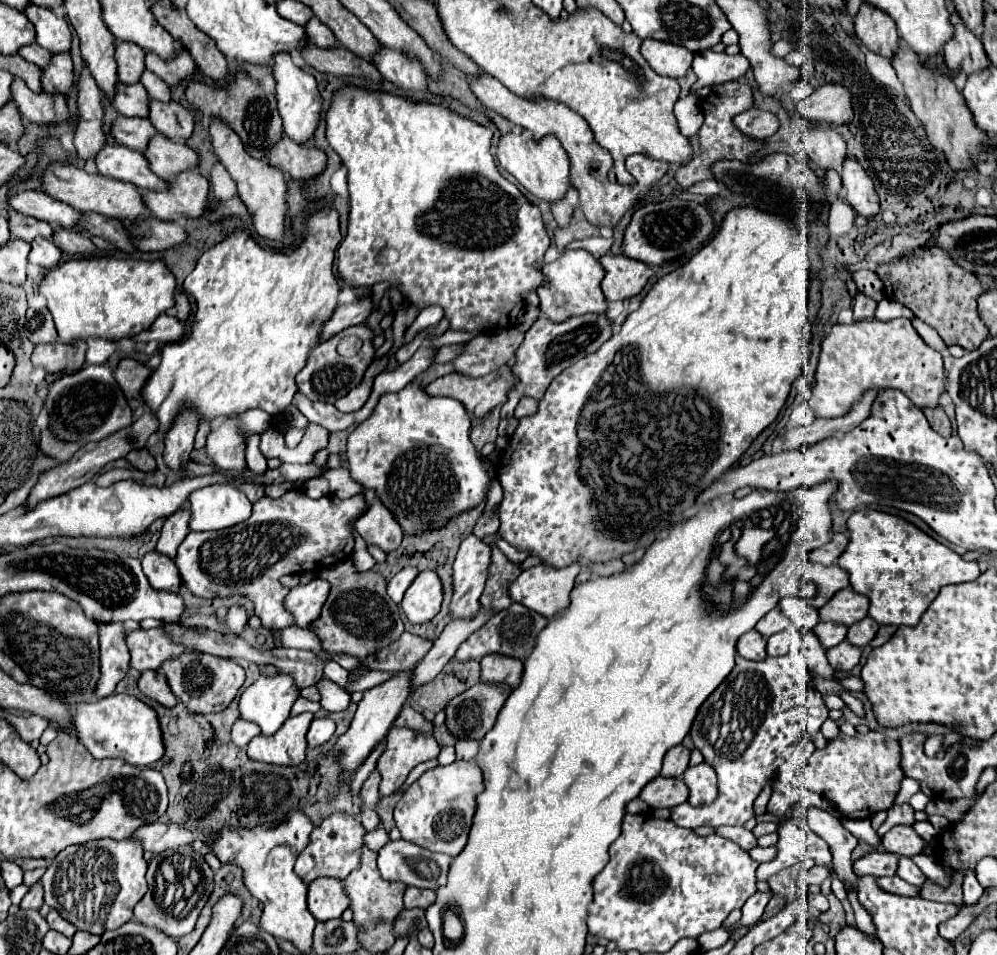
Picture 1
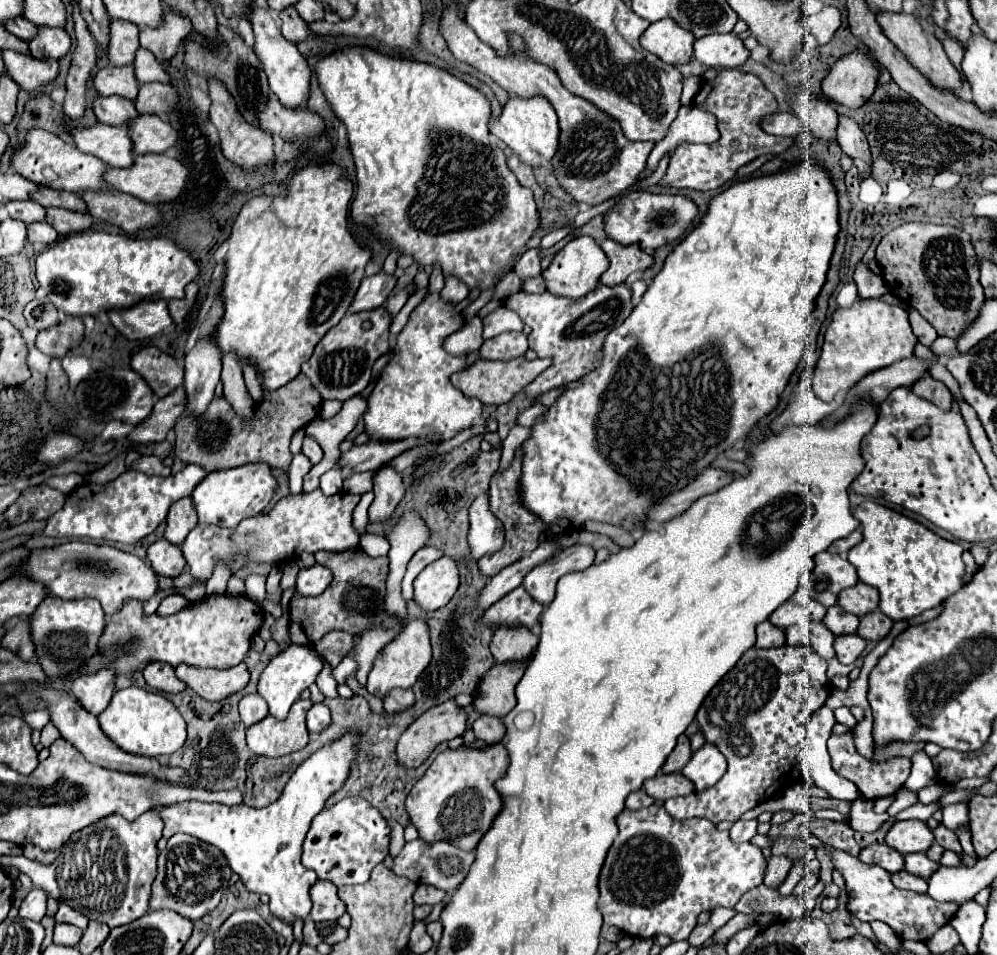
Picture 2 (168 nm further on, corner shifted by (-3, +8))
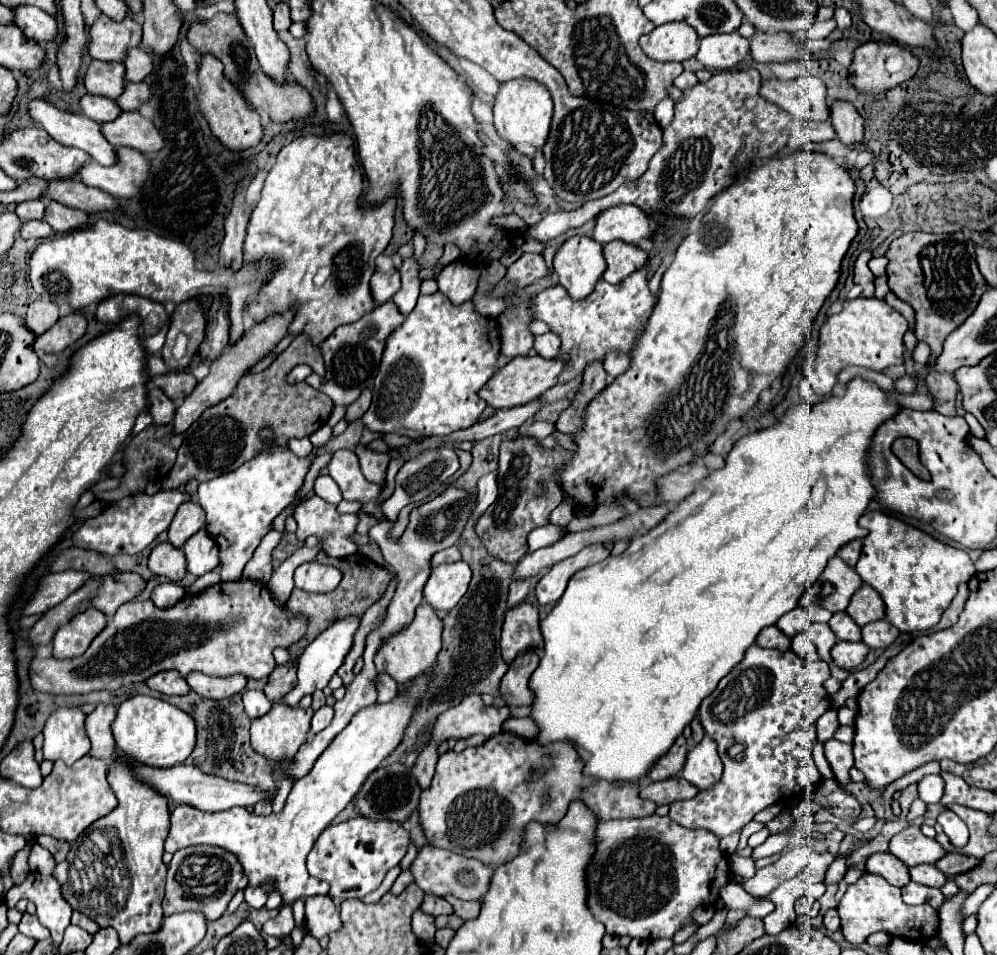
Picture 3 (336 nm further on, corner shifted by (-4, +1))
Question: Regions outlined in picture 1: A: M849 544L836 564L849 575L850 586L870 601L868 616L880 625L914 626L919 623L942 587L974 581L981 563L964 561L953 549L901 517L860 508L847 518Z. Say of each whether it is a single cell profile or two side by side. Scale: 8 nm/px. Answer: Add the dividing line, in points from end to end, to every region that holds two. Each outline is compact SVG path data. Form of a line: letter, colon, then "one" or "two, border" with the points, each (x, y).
A: one

